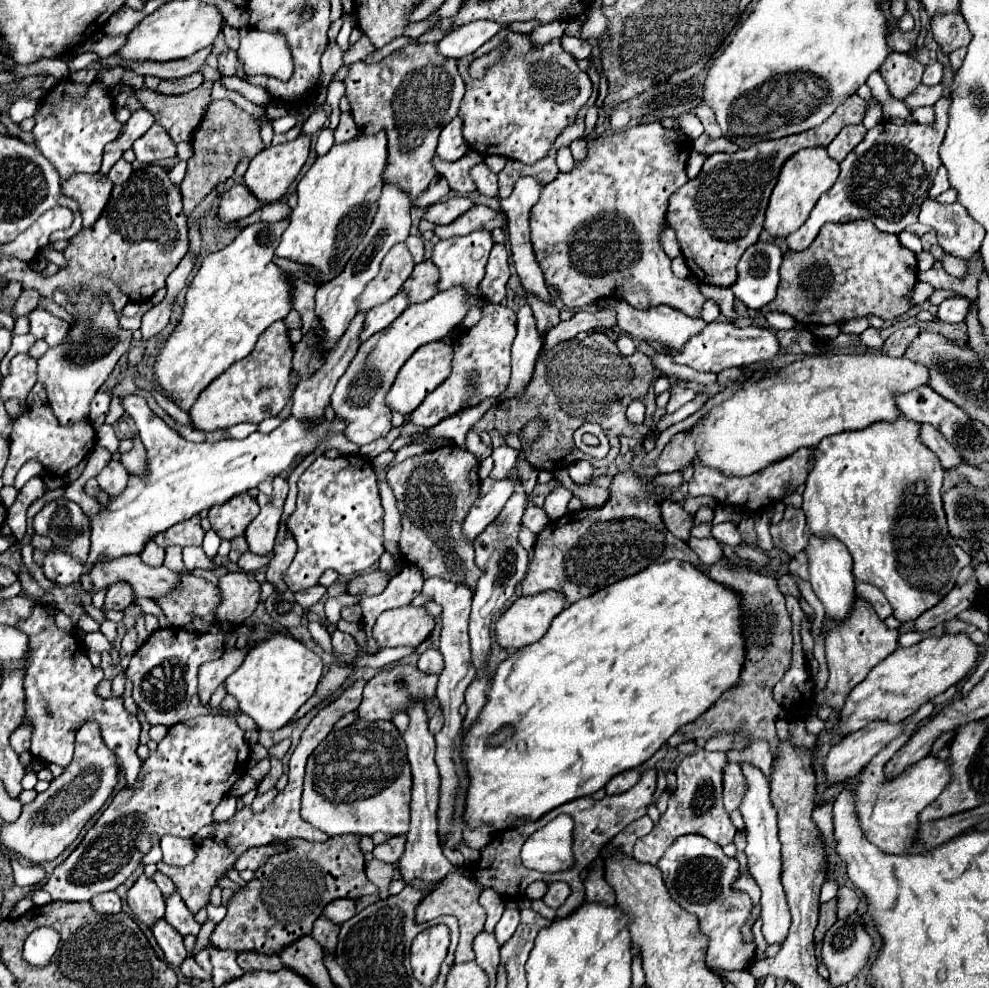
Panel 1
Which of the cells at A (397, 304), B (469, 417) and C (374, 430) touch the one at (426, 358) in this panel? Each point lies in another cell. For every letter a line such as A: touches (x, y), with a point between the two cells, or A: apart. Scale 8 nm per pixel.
A: apart
B: apart
C: touches (399, 371)

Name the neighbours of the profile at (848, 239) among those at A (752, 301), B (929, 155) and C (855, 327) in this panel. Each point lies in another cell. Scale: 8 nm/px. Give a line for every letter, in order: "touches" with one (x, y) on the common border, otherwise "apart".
A: touches (778, 283)
B: touches (845, 222)
C: touches (853, 318)

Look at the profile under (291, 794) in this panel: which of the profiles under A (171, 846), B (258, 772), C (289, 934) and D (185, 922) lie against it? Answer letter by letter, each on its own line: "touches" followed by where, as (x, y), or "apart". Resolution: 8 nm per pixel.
A: touches (185, 865)
B: apart
C: touches (308, 840)
D: touches (184, 902)

